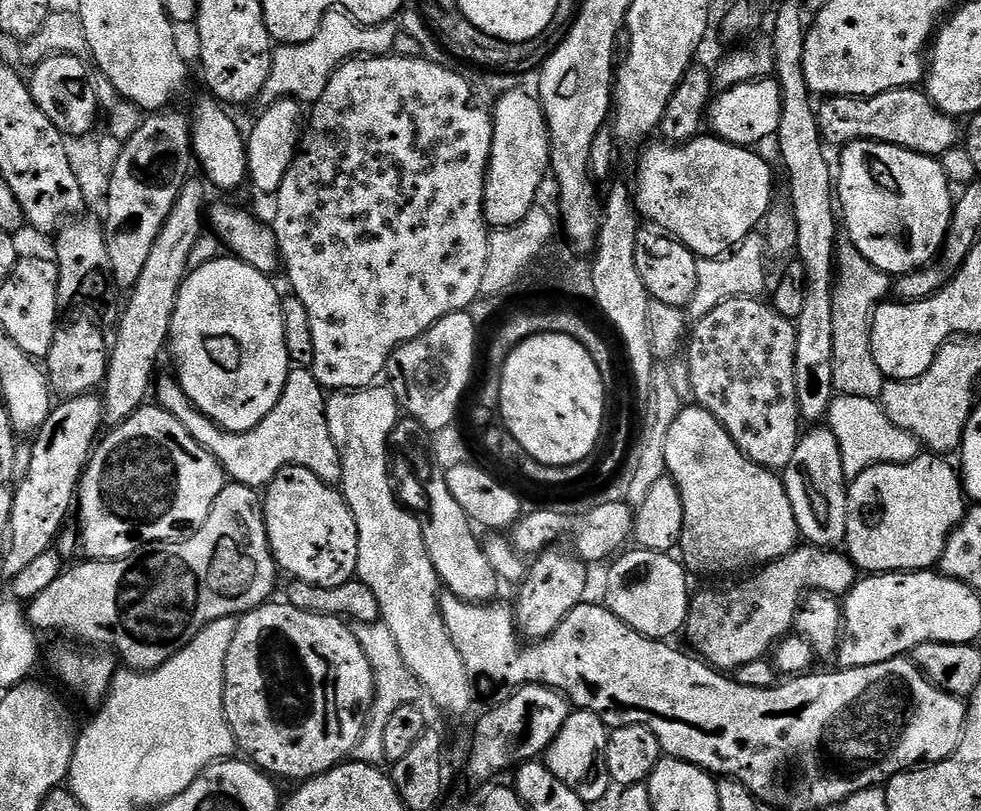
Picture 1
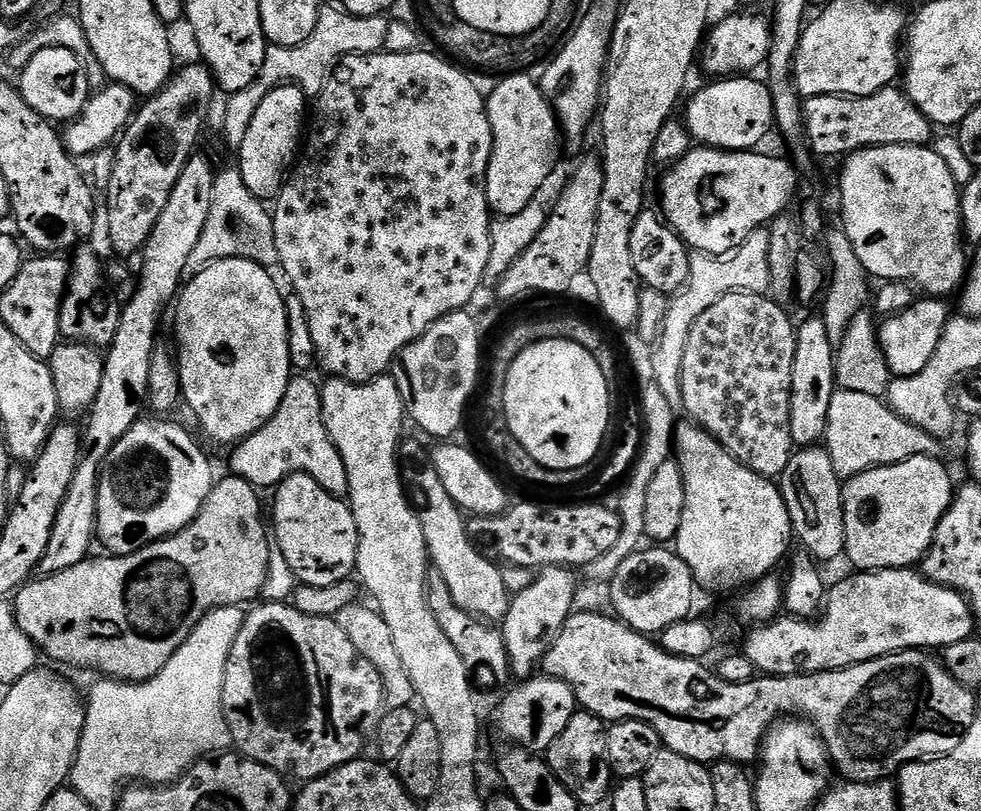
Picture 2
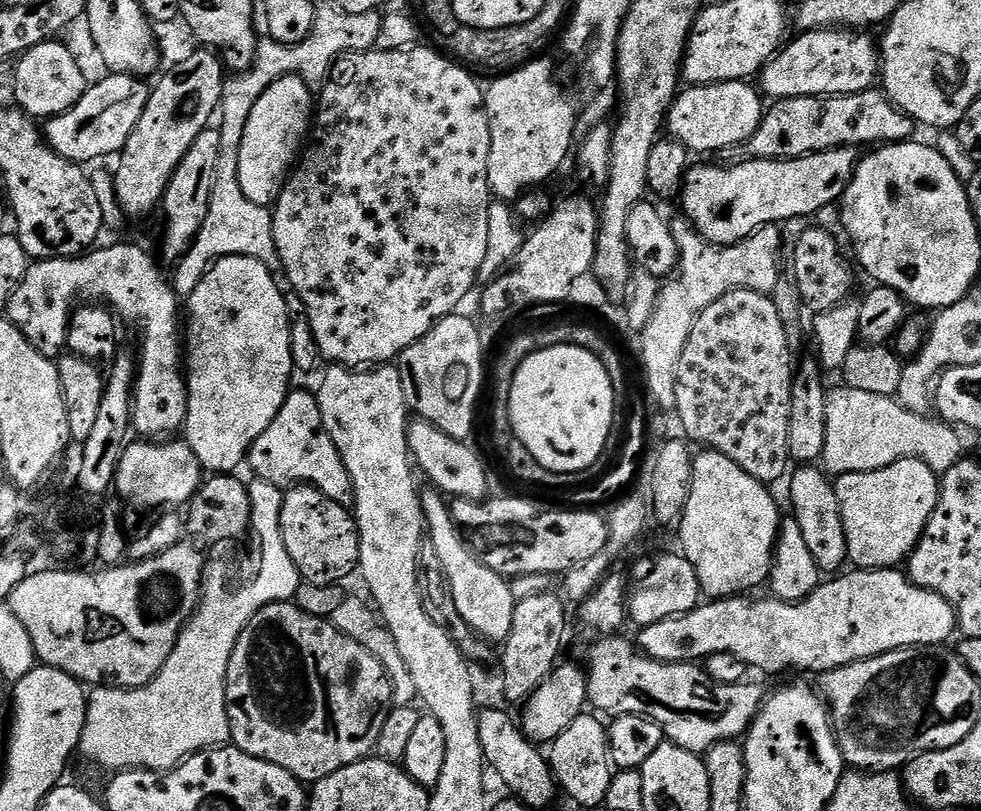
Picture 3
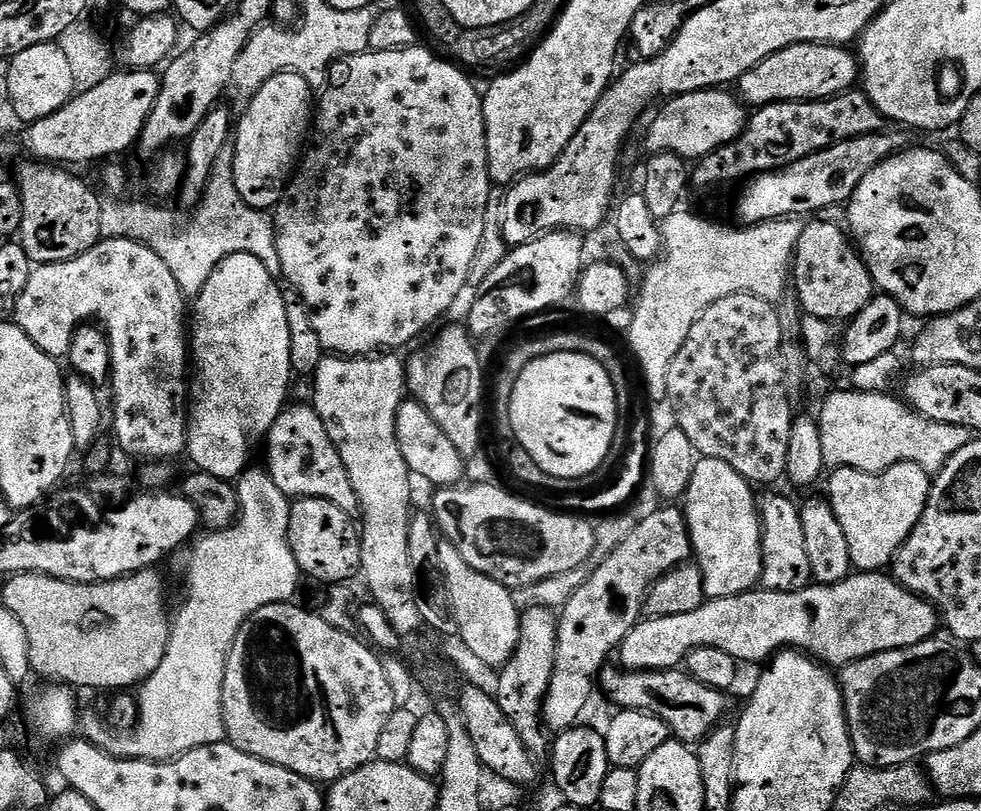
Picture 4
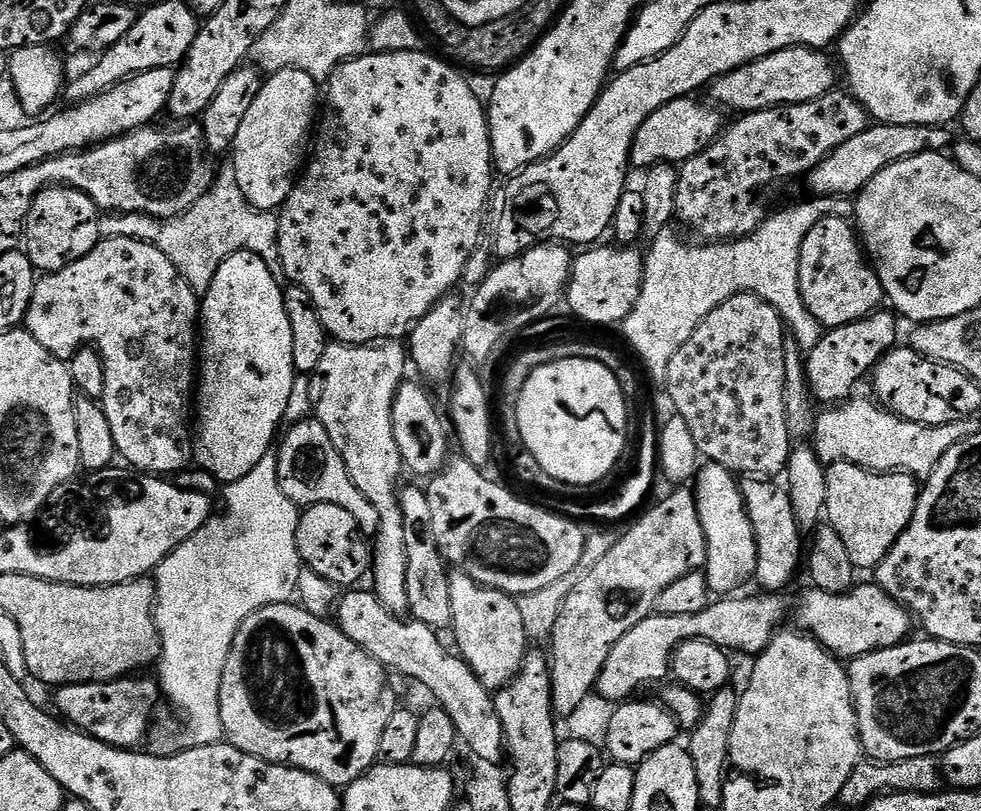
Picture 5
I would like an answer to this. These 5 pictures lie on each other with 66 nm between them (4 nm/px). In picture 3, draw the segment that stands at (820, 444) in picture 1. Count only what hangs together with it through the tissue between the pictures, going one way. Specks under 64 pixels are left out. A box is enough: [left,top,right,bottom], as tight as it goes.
[788,466,848,573]

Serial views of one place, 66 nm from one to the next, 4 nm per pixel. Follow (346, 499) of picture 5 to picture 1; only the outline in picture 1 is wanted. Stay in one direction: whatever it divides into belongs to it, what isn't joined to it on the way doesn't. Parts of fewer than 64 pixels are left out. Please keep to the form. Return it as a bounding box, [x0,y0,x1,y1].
[154,367,343,490]

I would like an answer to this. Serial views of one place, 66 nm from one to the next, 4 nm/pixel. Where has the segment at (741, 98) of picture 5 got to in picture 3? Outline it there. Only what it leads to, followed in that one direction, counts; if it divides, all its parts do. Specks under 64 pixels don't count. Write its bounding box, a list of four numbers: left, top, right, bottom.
[759,27,881,101]

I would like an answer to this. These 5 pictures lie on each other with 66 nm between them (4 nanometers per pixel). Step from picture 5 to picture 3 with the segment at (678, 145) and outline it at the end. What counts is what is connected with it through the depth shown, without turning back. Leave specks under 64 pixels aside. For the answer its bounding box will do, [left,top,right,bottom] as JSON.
[667,80,766,154]

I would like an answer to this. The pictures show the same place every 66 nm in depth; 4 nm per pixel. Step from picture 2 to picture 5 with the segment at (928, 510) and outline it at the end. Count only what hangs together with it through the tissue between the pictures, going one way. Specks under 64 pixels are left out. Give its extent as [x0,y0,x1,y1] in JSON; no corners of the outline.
[824,464,921,570]

